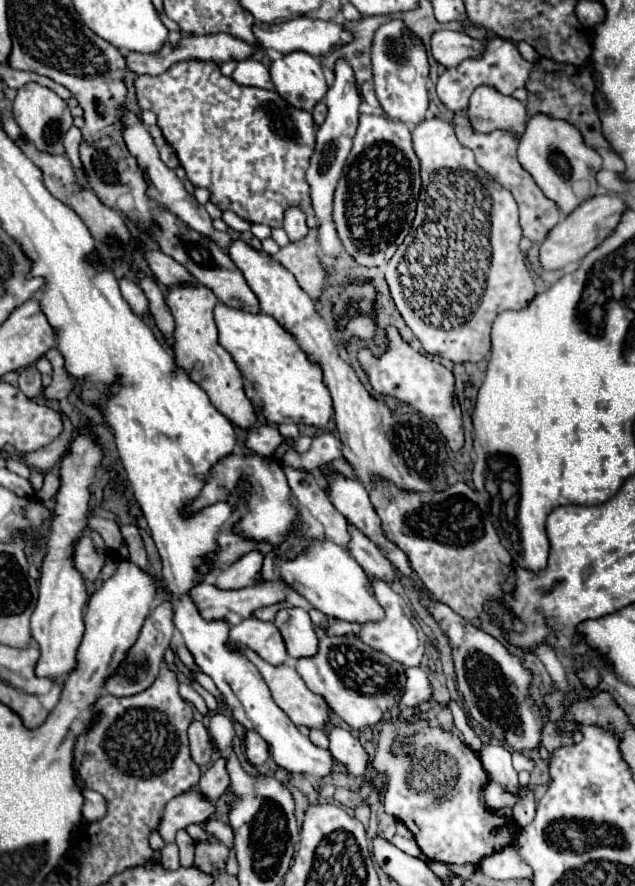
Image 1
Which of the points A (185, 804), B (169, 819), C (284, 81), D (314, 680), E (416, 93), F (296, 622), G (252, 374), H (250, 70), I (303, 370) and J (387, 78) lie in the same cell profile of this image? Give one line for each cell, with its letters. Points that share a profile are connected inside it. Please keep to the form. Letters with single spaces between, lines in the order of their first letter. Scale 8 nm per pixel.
A B
C
D
E J
F
G I
H

